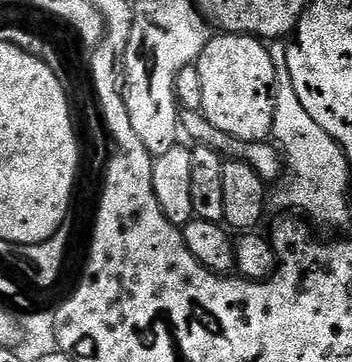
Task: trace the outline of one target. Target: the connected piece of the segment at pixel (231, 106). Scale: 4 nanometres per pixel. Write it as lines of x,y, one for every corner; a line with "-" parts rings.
220,33
204,47
198,60
202,77
200,110
222,133
242,141
264,141
272,134
276,70
267,46
255,35

